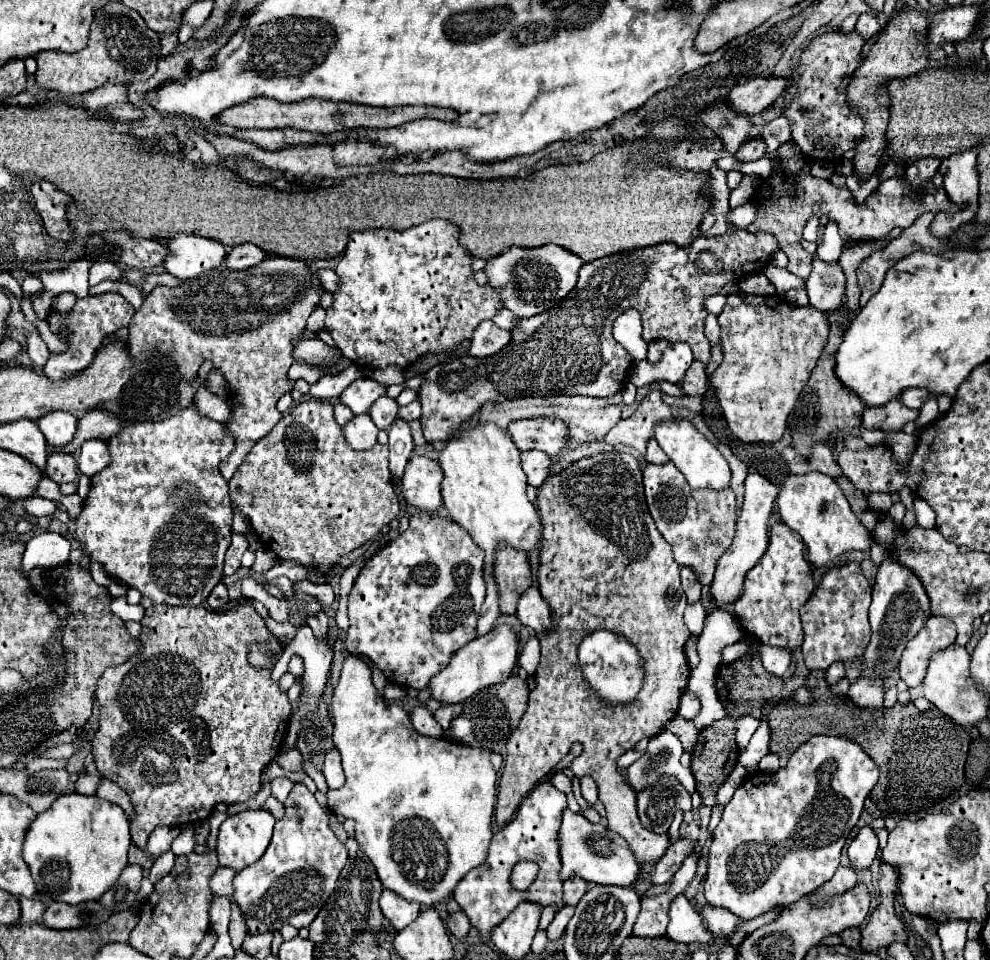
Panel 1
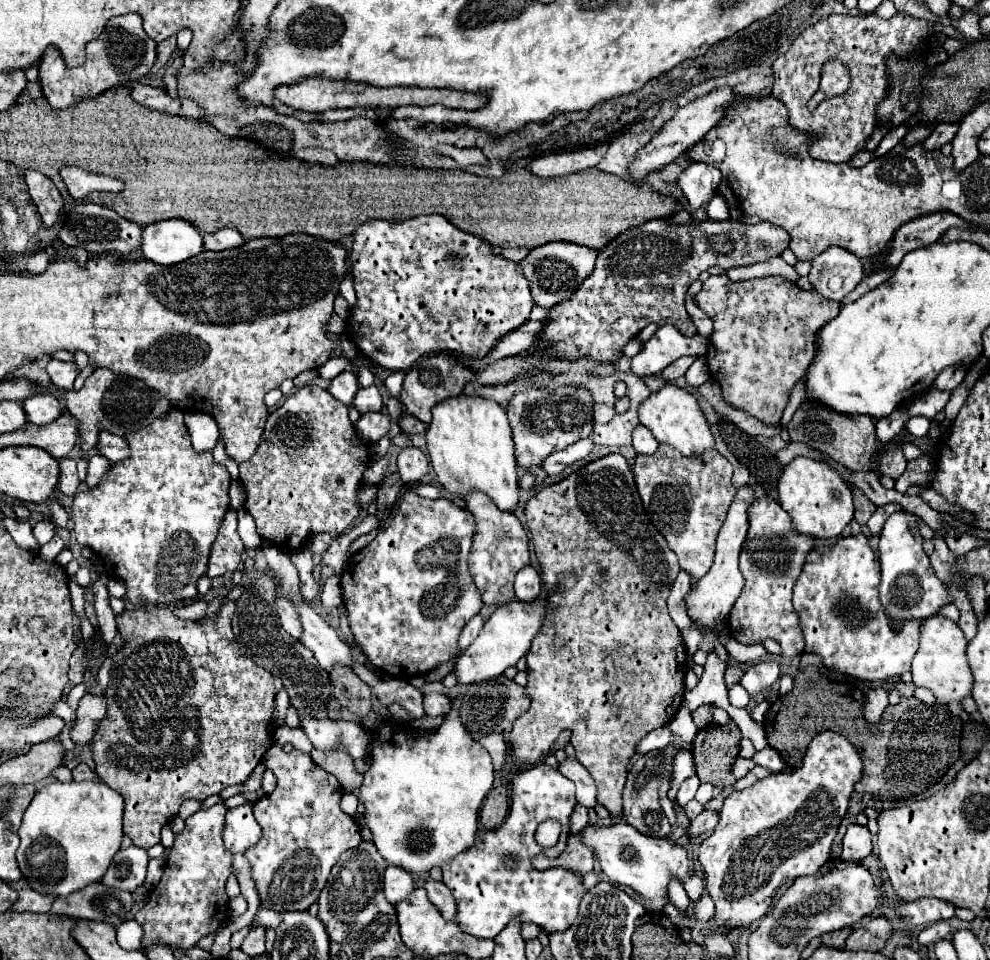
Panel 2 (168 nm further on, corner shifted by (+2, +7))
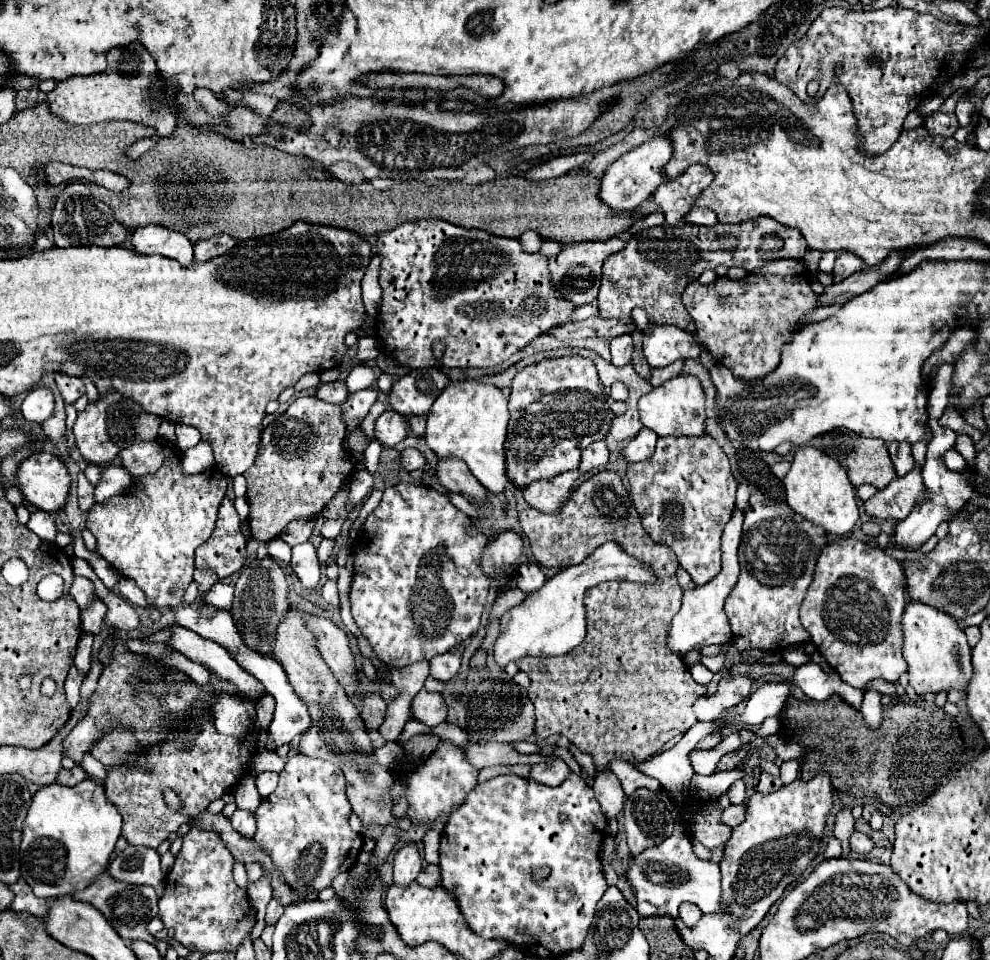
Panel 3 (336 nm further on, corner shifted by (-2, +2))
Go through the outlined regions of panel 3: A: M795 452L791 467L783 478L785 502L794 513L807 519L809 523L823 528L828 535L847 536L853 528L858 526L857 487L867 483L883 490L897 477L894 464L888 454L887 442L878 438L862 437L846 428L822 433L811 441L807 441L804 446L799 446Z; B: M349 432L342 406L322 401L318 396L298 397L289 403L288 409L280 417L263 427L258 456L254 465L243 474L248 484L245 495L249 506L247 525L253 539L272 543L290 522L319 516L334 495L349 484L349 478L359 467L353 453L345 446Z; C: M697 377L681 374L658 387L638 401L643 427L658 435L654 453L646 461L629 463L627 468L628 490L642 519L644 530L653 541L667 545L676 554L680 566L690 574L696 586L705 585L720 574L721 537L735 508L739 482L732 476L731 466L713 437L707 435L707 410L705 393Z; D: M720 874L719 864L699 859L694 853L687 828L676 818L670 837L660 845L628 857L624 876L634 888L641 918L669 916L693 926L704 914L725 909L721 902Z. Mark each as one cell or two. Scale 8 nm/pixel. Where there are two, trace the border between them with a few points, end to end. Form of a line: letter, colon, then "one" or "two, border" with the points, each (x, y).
A: two, border (807, 444), (820, 448), (832, 458), (845, 471), (848, 480), (855, 488)
B: one
C: two, border (706, 434), (702, 436), (683, 435), (659, 438)
D: two, border (704, 913), (693, 902), (685, 901), (679, 905), (679, 917)

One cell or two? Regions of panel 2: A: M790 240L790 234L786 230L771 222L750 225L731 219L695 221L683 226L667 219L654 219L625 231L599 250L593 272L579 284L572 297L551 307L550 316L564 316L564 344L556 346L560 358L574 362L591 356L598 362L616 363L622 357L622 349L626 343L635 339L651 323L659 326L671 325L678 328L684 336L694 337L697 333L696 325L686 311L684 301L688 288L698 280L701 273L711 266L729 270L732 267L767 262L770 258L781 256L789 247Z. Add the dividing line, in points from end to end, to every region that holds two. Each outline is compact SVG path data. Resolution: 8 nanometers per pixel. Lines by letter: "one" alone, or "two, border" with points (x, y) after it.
A: one

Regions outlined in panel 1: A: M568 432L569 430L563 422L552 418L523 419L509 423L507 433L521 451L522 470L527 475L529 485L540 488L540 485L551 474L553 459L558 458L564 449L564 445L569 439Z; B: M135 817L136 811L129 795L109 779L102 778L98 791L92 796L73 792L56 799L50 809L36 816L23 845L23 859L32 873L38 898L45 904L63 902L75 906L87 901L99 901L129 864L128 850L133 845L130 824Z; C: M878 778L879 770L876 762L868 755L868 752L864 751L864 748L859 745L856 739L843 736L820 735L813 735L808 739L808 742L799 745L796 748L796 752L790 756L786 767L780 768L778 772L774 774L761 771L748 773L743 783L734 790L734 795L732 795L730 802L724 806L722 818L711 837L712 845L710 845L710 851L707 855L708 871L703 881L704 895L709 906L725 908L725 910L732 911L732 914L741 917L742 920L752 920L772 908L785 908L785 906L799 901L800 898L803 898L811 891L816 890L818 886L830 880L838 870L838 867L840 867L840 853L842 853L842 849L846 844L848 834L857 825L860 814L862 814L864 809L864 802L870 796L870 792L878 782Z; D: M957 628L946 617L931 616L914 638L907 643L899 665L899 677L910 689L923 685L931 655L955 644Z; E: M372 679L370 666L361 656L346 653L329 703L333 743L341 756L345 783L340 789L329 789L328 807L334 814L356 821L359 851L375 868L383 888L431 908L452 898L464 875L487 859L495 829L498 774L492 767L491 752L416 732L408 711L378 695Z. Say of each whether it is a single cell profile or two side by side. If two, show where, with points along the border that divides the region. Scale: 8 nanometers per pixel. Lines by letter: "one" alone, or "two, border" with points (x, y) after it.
A: two, border (521, 452), (537, 449), (543, 451), (552, 459)
B: two, border (95, 793), (99, 798), (115, 802), (123, 810), (130, 822)
C: one
D: one
E: one

